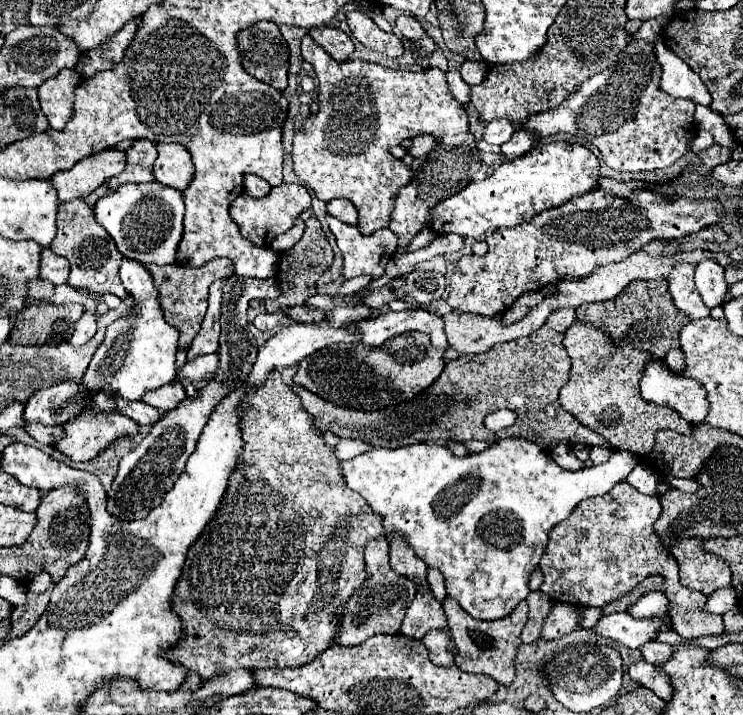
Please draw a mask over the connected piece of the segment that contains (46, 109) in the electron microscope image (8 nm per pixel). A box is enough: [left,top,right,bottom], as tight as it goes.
[38,68,80,130]

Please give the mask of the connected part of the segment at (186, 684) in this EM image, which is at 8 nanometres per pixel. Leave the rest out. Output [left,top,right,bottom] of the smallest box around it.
[182,670,202,692]

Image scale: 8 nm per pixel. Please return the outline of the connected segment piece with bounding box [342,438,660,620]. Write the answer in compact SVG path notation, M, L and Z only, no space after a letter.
M506 438L480 454L468 454L464 458L454 456L448 448L438 444L412 444L398 450L372 448L342 462L342 476L346 486L356 490L372 510L384 518L384 528L402 532L412 544L416 556L444 574L448 594L458 600L472 618L498 620L510 614L516 604L528 596L528 578L546 550L550 530L564 522L578 502L608 494L614 484L624 482L626 476L628 484L638 492L656 494L660 476L646 464L634 466L636 456L630 452L614 452L604 464L568 472L536 444L526 442L524 438Z

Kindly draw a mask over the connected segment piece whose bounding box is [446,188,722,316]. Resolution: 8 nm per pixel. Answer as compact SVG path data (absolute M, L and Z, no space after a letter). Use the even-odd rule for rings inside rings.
M594 188L564 202L564 206L536 214L536 218L524 222L524 226L488 232L488 252L484 256L472 254L456 262L446 302L458 312L502 316L524 292L540 290L564 276L584 278L598 266L628 258L650 240L680 238L698 232L720 220L720 214L722 206L716 200L670 200L650 190L634 190L632 196L616 196Z

